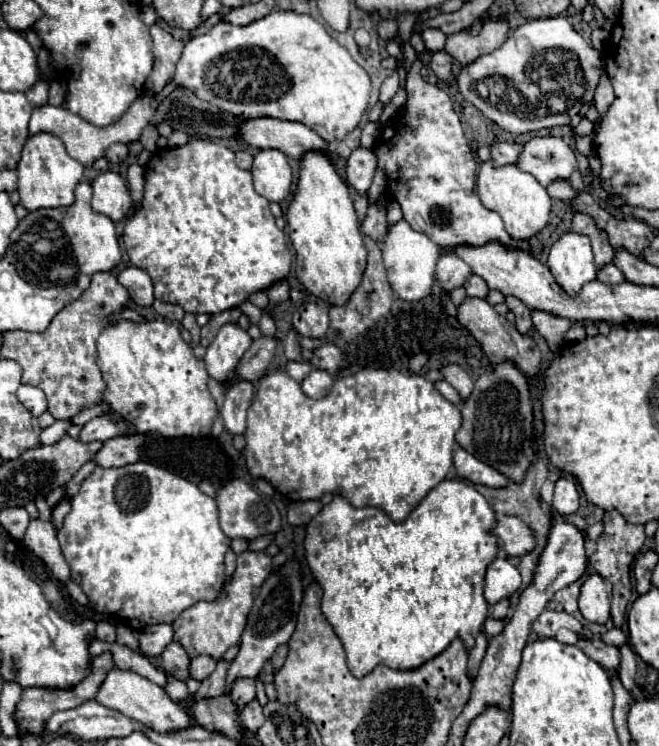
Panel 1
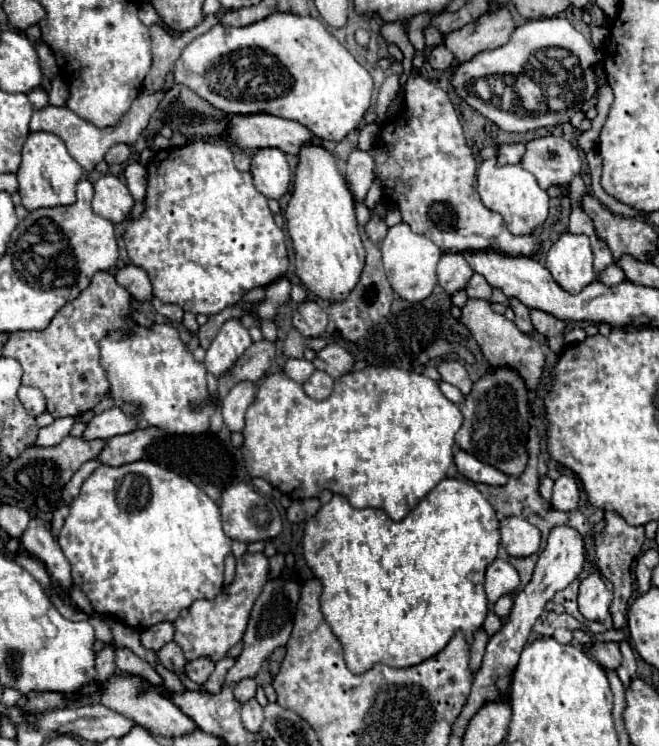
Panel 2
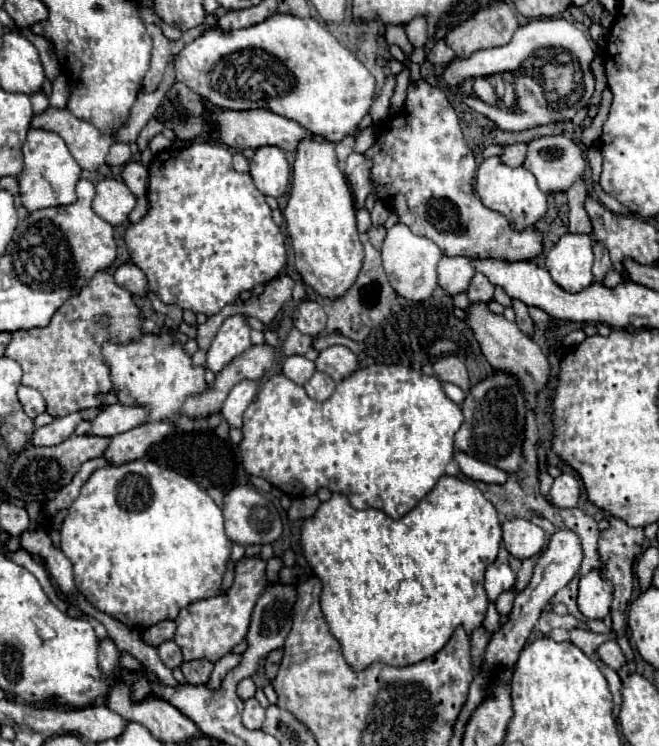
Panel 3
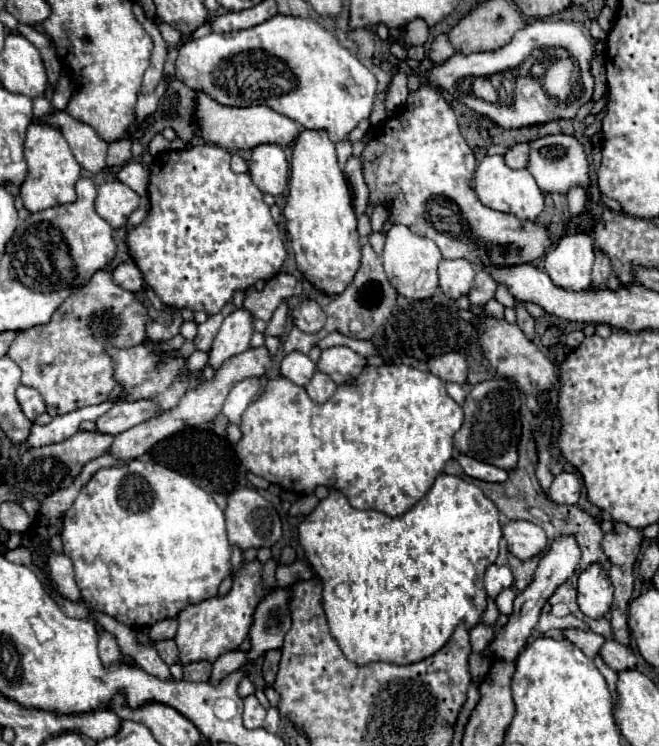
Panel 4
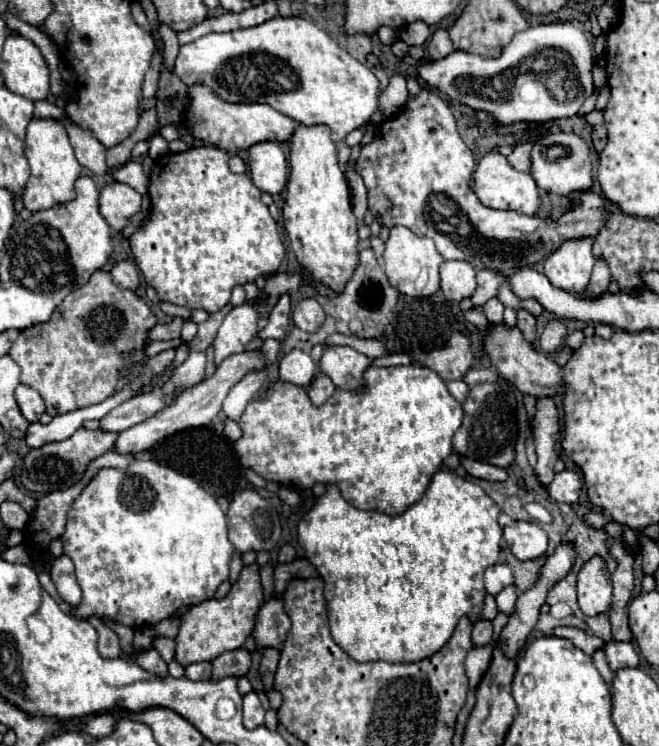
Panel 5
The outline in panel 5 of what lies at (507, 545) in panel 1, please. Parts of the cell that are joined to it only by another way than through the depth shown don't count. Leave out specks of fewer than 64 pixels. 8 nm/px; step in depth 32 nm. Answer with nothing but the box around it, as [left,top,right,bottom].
[504,522,548,560]

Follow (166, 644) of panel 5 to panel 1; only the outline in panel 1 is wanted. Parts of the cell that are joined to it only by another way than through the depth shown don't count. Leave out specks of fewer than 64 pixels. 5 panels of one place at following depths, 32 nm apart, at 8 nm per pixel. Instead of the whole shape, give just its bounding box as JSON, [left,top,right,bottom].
[160,642,190,682]

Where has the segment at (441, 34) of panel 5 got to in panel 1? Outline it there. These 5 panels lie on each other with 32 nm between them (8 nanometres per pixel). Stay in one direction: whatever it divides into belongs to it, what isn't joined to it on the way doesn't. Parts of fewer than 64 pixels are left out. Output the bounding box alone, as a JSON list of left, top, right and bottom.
[430,52,452,84]

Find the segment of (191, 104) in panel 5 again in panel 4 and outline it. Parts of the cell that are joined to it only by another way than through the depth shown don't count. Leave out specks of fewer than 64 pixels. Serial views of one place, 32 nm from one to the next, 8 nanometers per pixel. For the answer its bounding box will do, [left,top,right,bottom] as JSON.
[194,92,302,150]

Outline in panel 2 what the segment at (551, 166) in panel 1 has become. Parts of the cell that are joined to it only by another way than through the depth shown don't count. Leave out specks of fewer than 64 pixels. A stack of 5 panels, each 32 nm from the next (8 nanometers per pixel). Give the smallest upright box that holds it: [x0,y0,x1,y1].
[522,136,580,190]

